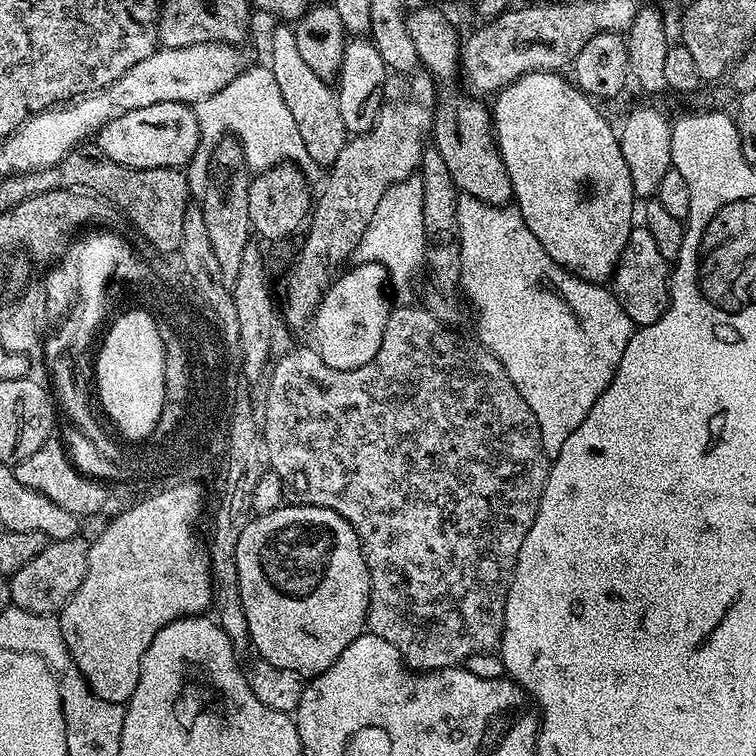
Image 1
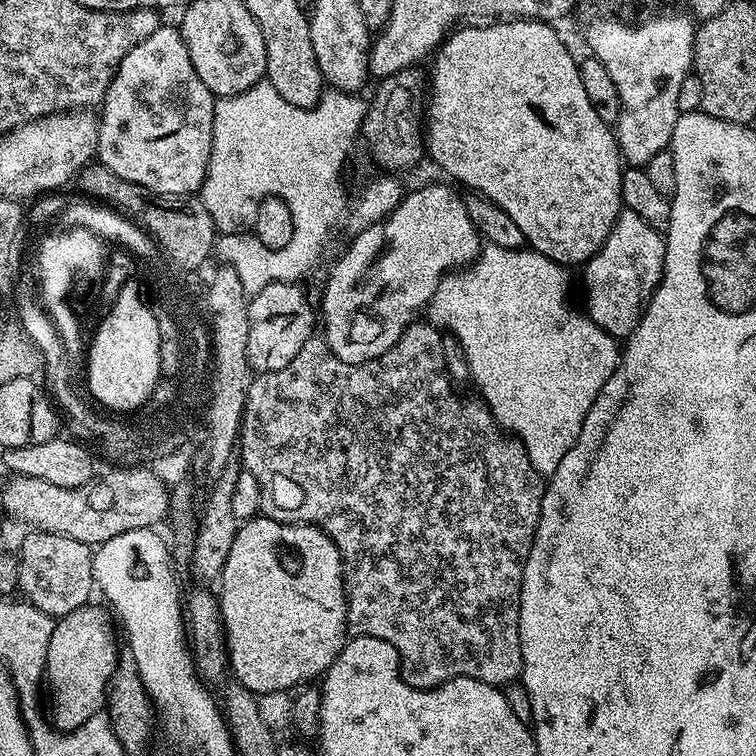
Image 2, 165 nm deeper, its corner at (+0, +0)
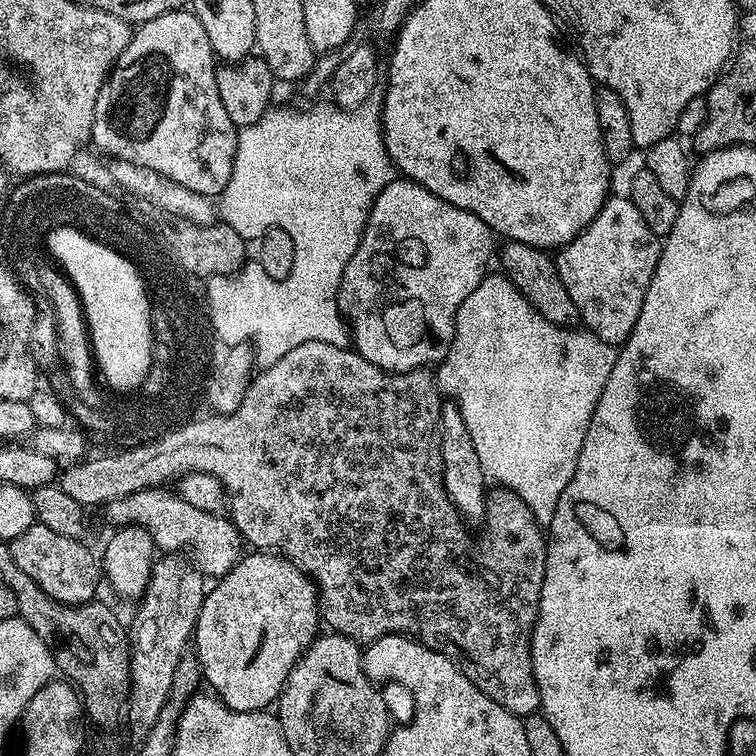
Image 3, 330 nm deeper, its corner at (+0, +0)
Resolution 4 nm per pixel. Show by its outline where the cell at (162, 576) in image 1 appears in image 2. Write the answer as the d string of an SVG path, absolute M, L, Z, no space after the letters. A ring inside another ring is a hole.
M89 602L83 608L74 610L70 614L59 617L55 621L52 633L50 634L50 646L46 650L46 666L44 667L44 674L46 677L46 696L52 699L52 716L50 712L50 720L53 725L61 733L72 732L76 728L80 728L84 724L91 724L95 721L96 717L101 715L106 708L106 697L108 695L108 685L112 682L112 675L116 672L116 662L118 659L118 647L116 648L116 632L108 625L108 616L110 612L107 607L95 608L95 603Z

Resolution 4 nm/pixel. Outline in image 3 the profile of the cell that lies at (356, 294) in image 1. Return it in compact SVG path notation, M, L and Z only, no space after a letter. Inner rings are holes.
M392 180L372 203L358 250L354 250L354 258L346 262L336 299L340 315L350 329L355 351L387 372L409 372L439 365L452 345L456 315L462 302L466 302L466 298L470 298L484 281L484 267L494 256L492 239L494 233L482 218L430 194L430 190L412 180Z

